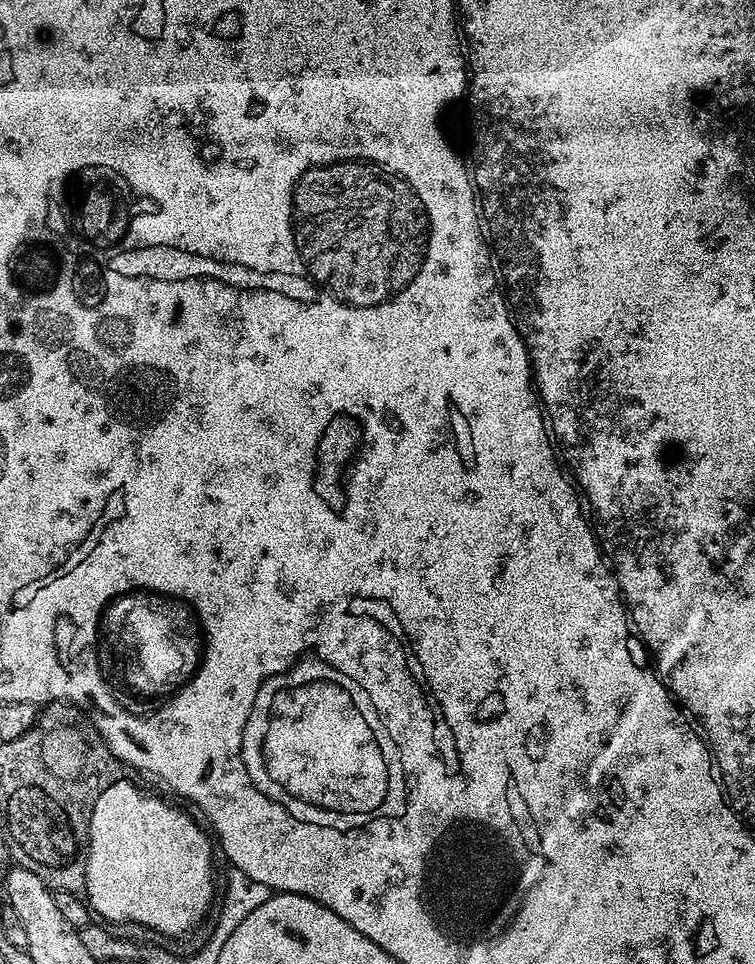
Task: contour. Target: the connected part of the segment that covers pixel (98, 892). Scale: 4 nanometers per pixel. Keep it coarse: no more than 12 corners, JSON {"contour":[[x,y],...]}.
{"contour":[[128,778],[88,827],[84,892],[113,925],[190,931],[214,844]]}

